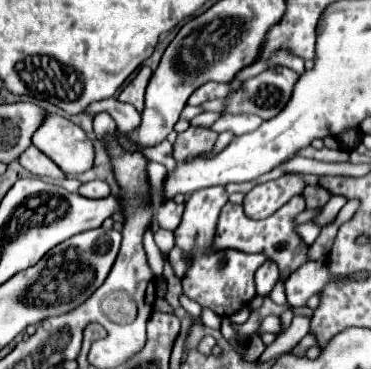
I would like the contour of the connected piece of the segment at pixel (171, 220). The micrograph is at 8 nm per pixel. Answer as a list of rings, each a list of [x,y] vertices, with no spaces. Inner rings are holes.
[[[165,201],[165,203],[155,211],[157,225],[159,225],[161,229],[169,229],[169,231],[175,231],[175,229],[179,227],[181,215],[183,215],[183,205],[177,205],[175,201]]]

